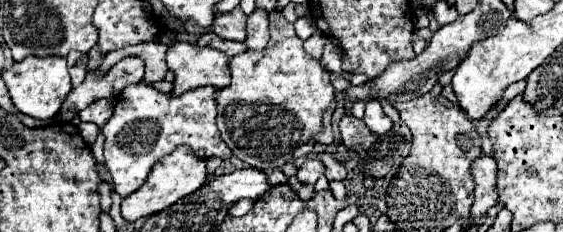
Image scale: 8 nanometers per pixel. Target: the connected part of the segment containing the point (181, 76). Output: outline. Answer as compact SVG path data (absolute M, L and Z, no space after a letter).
M176 42L166 54L168 68L176 74L174 96L200 86L226 88L230 84L230 58L216 48L202 48L188 42Z

